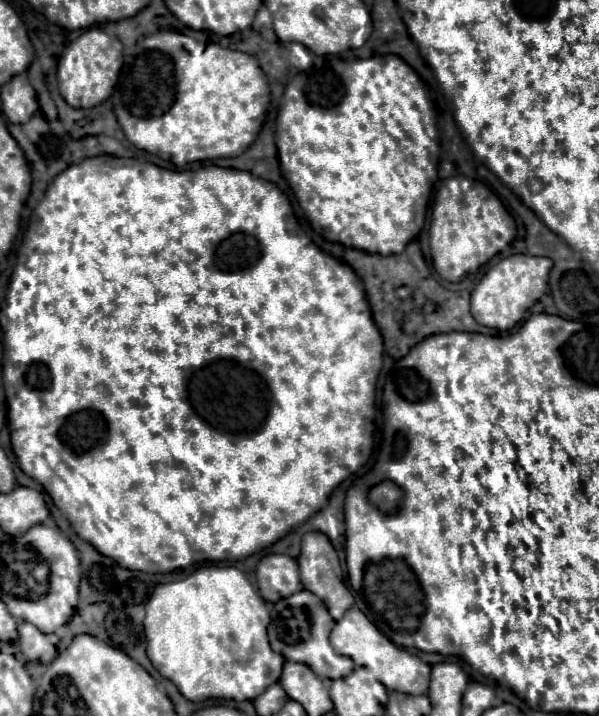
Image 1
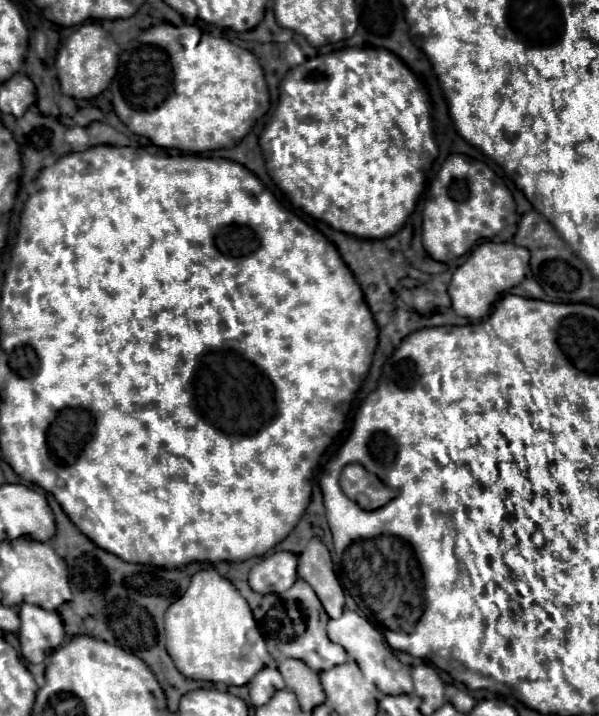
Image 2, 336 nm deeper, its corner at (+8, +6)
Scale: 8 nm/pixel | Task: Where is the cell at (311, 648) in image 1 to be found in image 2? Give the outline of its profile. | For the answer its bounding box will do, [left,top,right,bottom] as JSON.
[268,579,348,671]

